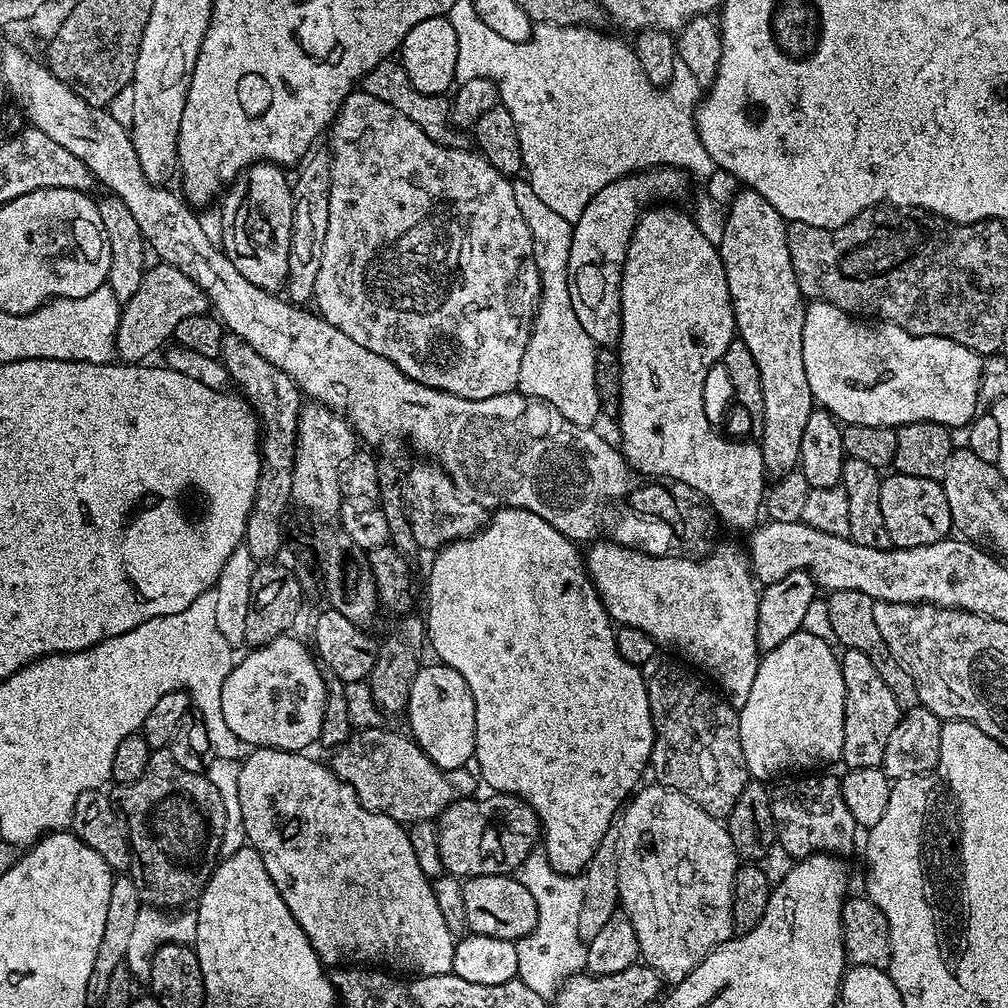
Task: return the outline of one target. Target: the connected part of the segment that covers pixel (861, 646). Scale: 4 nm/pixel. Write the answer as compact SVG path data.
M838 590L827 597L827 602L830 610L830 623L834 625L837 641L841 645L844 643L845 649L862 650L867 654L870 662L874 662L874 670L878 670L882 682L886 682L890 694L894 694L894 702L898 702L901 710L917 707L920 699L918 698L918 690L914 686L914 678L910 678L910 674L896 661L894 654L890 654L882 634L878 634L878 626L874 626L874 618L872 617L874 602L871 598L858 590Z

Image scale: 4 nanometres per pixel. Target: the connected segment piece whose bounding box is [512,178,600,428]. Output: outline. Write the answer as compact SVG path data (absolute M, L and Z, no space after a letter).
M516 178L512 180L512 189L514 190L514 198L518 201L518 210L522 210L522 218L526 218L526 222L532 231L532 241L534 242L534 258L536 265L540 271L540 304L536 307L536 323L532 325L532 337L526 346L526 354L522 354L522 370L520 371L519 391L525 396L535 396L538 400L545 400L550 406L554 406L560 412L570 414L572 421L583 428L591 428L596 424L595 420L600 416L600 392L596 389L596 352L598 346L590 338L590 334L586 334L586 330L582 330L582 322L578 322L578 314L574 314L574 305L570 303L570 286L568 285L568 263L570 262L570 246L572 245L572 226L573 221L562 218L562 214L558 214L555 210L550 210L550 206L546 206L546 202L542 202L542 198L538 198L538 194L534 194L534 186L530 186L527 179Z

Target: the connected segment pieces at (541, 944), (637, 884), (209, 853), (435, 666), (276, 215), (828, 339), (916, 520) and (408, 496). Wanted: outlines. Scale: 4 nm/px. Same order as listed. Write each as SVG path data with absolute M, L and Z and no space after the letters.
M533 850L520 864L518 879L534 897L538 905L536 928L522 939L515 941L518 950L518 979L534 994L551 998L571 976L583 973L587 962L586 942L578 934L578 916L582 914L582 902L586 894L583 875L563 876L550 866L548 855Z
M655 782L649 784L649 788L641 787L627 801L626 807L622 812L624 825L618 828L618 847L620 849L618 890L620 891L620 904L633 924L634 932L637 935L635 947L638 949L643 963L647 964L649 968L653 968L665 981L675 982L677 980L685 980L690 974L690 970L697 968L715 948L732 939L734 935L732 907L734 906L734 882L736 881L738 857L736 855L736 847L730 838L727 827L717 817L706 814L706 810L702 810L702 806L694 803L689 796L684 796L672 788L664 788L661 784Z
M156 750L142 778L127 785L123 792L124 797L118 800L118 808L122 813L124 827L128 830L128 841L132 844L132 855L138 868L140 864L138 883L143 899L161 910L180 910L199 901L212 871L216 869L222 834L228 827L226 810L218 790L208 781L204 772L186 770L178 766L178 762L174 762L167 751Z
M439 662L431 663L421 667L410 688L407 731L441 770L460 768L476 755L474 698L466 678L458 670Z
M271 162L251 165L242 176L244 197L226 201L220 212L224 231L222 247L230 262L238 266L238 274L254 282L254 286L275 294L288 283L292 233L292 184L284 177L284 172L281 165Z
M824 300L809 303L804 310L804 325L802 326L802 362L806 366L806 382L810 382L812 399L819 407L832 413L837 420L844 424L861 424L862 426L886 426L897 429L901 424L914 422L934 422L949 430L963 429L972 423L977 415L976 403L982 397L982 377L984 360L977 352L941 336L915 336L902 330L896 324L887 322L865 322L863 319L850 316L838 306L827 304Z
M901 472L885 475L880 481L882 490L882 522L886 522L886 534L890 534L890 542L894 548L913 548L914 546L930 546L939 540L949 539L953 531L950 505L943 492L943 486L939 480L930 478L914 478Z
M434 464L416 466L408 474L406 482L401 485L404 509L410 522L411 533L419 549L426 548L430 552L439 551L456 539L467 535L469 506L462 501L461 489L453 482L442 468Z

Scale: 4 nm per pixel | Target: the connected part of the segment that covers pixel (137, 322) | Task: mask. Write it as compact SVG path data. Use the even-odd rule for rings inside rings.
M156 262L145 271L134 296L121 307L115 336L115 353L123 363L141 363L156 348L161 349L173 337L179 322L190 316L205 315L210 308L208 296L182 270L173 264Z

